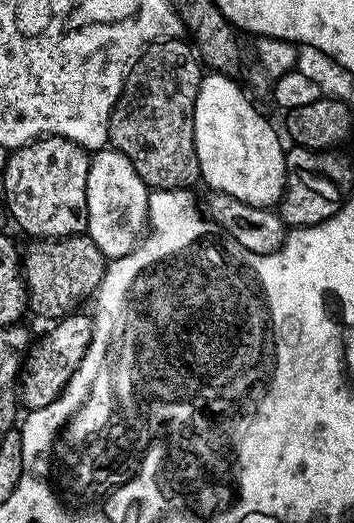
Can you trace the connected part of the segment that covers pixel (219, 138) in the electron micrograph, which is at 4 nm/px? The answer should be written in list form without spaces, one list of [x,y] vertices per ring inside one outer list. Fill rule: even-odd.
[[[217,73],[203,74],[202,84],[198,90],[196,105],[194,106],[194,144],[196,145],[196,157],[200,161],[200,179],[203,184],[207,183],[207,188],[210,191],[223,191],[226,195],[236,197],[253,207],[273,208],[275,205],[281,204],[283,194],[286,190],[286,151],[284,150],[284,146],[282,147],[283,136],[280,134],[280,131],[280,136],[278,136],[277,129],[250,104],[249,97],[251,98],[251,96],[245,90],[242,92],[234,82],[235,80],[229,75],[219,75]]]

